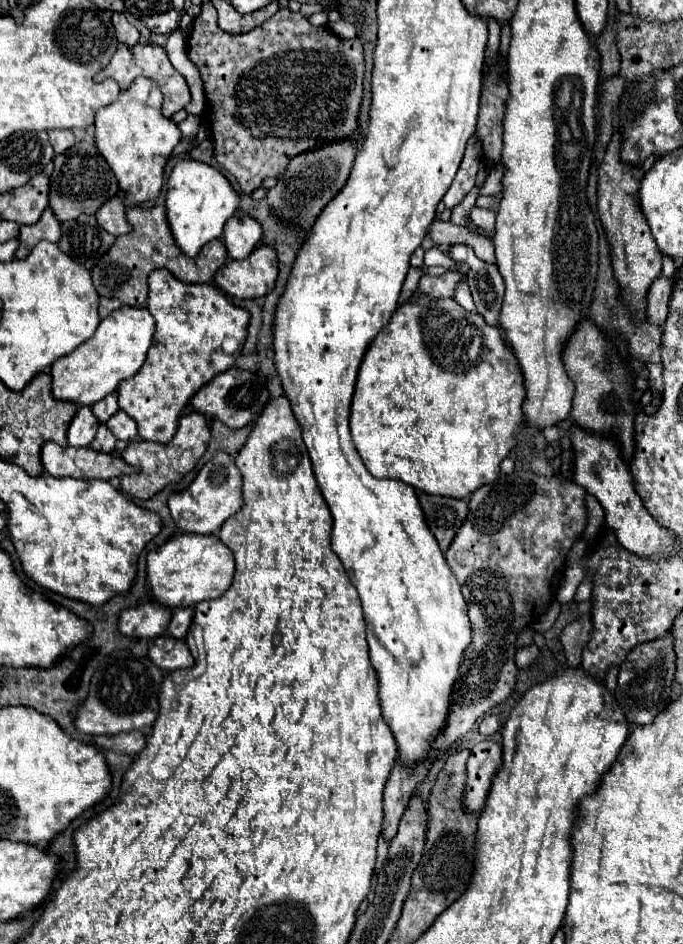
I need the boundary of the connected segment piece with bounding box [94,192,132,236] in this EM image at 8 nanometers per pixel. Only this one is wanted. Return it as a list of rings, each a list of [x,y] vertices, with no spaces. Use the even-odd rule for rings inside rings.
[[[118,192],[112,200],[104,202],[102,208],[94,214],[96,220],[98,220],[98,224],[100,224],[106,232],[110,232],[112,236],[128,234],[128,232],[132,230],[130,224],[126,222],[126,218],[124,218],[124,204],[122,204],[122,200],[124,200],[124,194]]]

